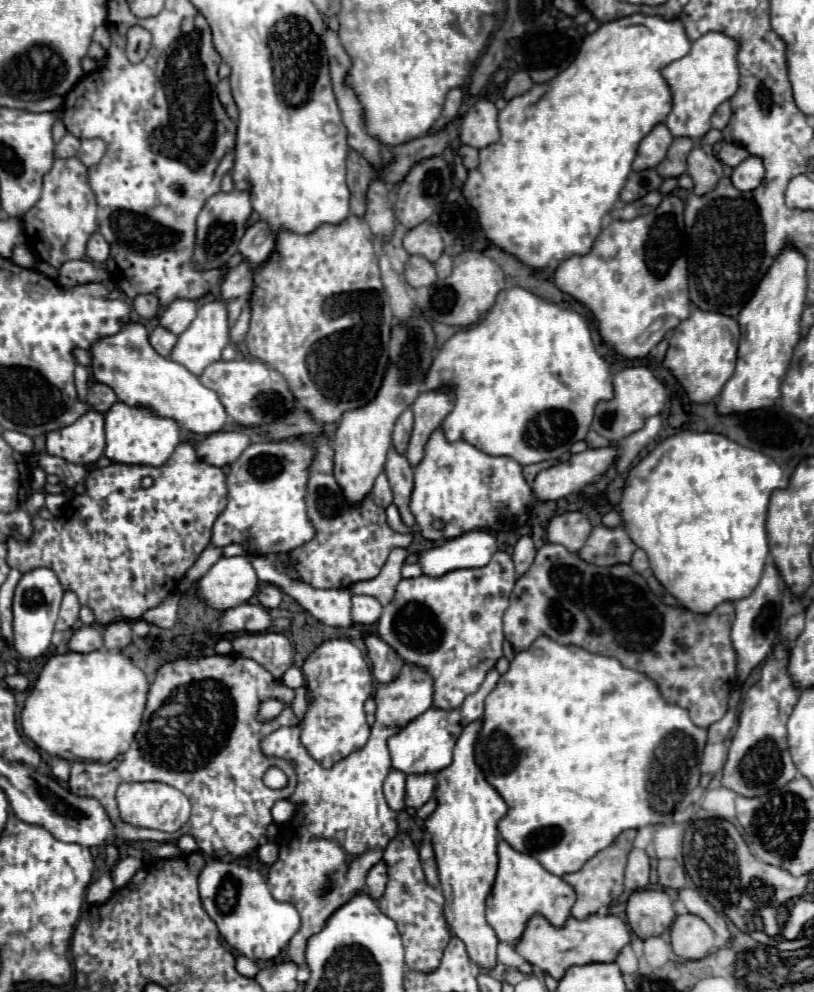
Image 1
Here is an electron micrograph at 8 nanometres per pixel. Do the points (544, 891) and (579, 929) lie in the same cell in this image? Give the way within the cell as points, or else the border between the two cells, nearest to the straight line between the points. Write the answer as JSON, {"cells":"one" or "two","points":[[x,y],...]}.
{"cells":"two","points":[[525,929],[529,918],[535,914],[543,915],[557,928],[563,926],[570,915]]}

